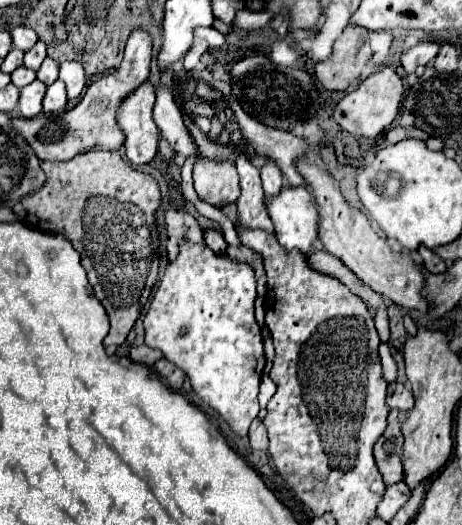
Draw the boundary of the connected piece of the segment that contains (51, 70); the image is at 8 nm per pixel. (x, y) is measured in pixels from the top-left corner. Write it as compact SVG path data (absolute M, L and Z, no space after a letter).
M46 58L42 62L42 66L40 66L40 70L36 72L36 78L42 80L46 86L52 84L52 82L56 82L56 78L58 78L58 64L52 58Z

